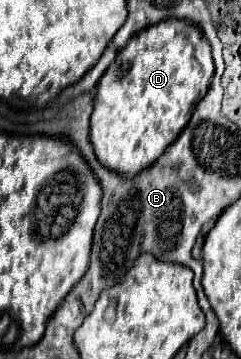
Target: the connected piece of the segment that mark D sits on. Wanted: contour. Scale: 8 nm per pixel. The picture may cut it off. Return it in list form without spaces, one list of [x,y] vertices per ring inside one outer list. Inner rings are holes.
[[[165,19],[133,35],[119,51],[117,59],[109,65],[103,79],[97,83],[95,111],[91,115],[91,145],[97,159],[111,171],[129,177],[157,161],[165,147],[177,139],[181,129],[187,125],[195,105],[205,97],[213,71],[211,45],[195,23],[183,19]]]

